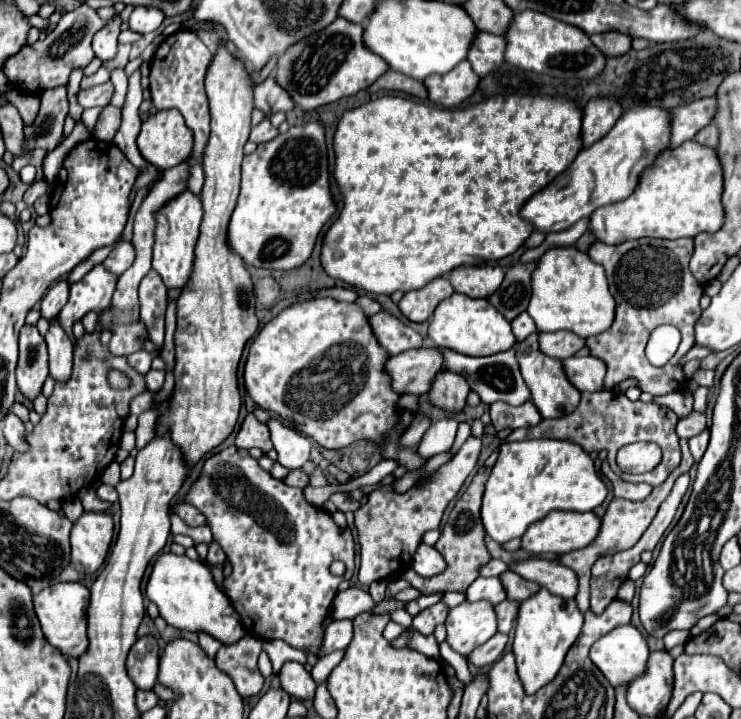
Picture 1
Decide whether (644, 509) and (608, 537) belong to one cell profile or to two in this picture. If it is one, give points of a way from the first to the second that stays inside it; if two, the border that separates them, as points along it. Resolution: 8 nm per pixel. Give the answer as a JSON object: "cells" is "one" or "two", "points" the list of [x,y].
{"cells":"one","points":[[624,521]]}

